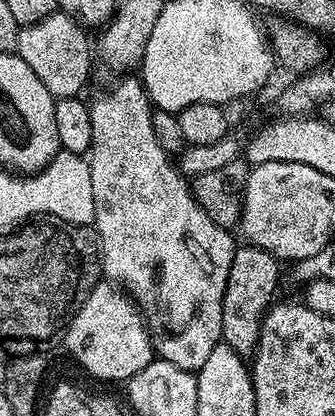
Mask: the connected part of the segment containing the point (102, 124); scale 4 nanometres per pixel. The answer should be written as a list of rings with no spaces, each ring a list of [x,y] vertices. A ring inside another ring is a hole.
[[[124,75],[113,81],[116,82],[105,93],[97,95],[96,102],[94,100],[91,102],[94,135],[92,136],[92,148],[86,157],[90,167],[90,179],[94,183],[94,211],[96,212],[94,228],[100,242],[100,267],[103,276],[119,285],[139,307],[140,314],[143,315],[147,324],[148,333],[152,336],[152,348],[155,356],[159,360],[174,363],[174,367],[199,371],[202,363],[206,363],[206,359],[210,359],[210,351],[214,351],[214,347],[221,344],[222,341],[223,293],[226,291],[227,276],[230,275],[234,252],[233,234],[229,230],[218,227],[214,223],[214,219],[210,219],[210,215],[206,215],[206,211],[202,211],[202,207],[198,207],[198,203],[192,198],[192,186],[189,178],[180,172],[168,150],[162,147],[162,143],[158,143],[152,122],[154,106],[148,100],[148,92],[144,90],[141,78],[136,75]]]

